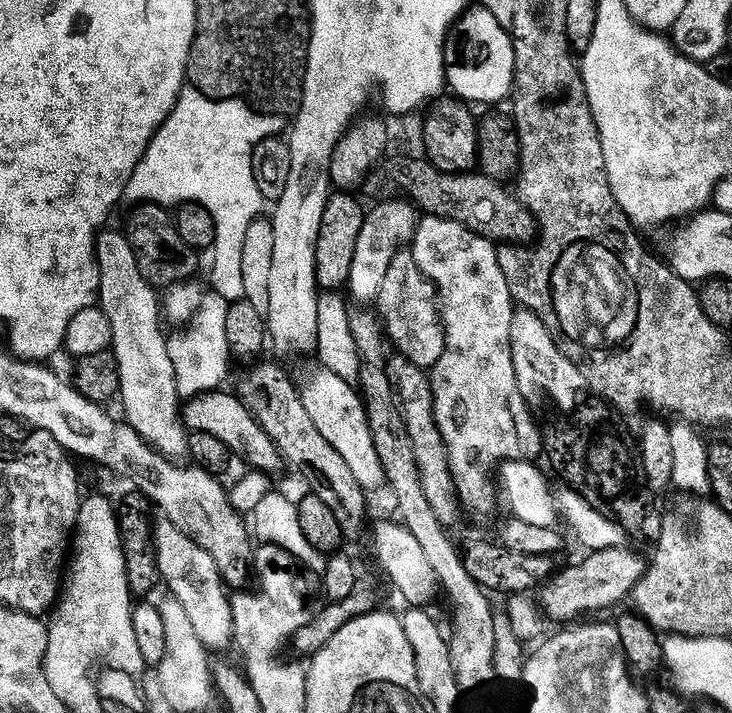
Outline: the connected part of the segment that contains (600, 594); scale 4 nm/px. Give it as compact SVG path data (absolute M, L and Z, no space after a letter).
M625 546L589 551L577 564L572 564L569 568L561 567L553 572L538 588L538 604L543 615L549 621L552 619L570 622L582 612L590 612L594 608L608 608L611 604L618 603L623 596L625 599L644 575L646 567L645 557L643 560L638 553L631 552L630 549L631 547Z

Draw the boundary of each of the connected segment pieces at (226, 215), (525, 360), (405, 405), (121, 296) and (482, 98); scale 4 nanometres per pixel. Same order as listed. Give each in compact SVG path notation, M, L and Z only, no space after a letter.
M195 86L181 87L170 114L152 135L152 140L146 146L138 166L134 166L134 174L130 174L124 187L123 199L165 206L175 206L183 204L186 200L193 200L210 210L217 237L242 237L246 234L246 226L250 226L250 222L262 212L262 197L252 173L252 151L260 140L277 135L281 131L280 124L281 117L265 114L249 106L243 99L212 100L202 95Z
M520 308L513 313L510 346L515 378L520 392L526 398L532 397L534 389L542 390L560 409L572 412L583 399L581 396L586 388L586 378L573 360L558 347L550 330L551 327L530 309Z
M399 354L391 355L387 359L387 372L401 402L402 416L410 442L412 442L412 452L414 452L414 460L419 470L422 490L437 521L444 528L450 528L457 524L460 516L462 517L462 512L459 500L455 497L452 475L449 474L448 451L445 449L444 439L433 418L431 379L425 369Z
M101 230L96 233L96 269L100 275L98 306L103 309L106 318L110 318L110 334L112 335L110 350L116 359L116 369L120 379L118 400L124 403L123 419L156 451L164 453L169 458L187 457L188 432L182 419L182 404L178 399L176 375L174 366L170 362L166 332L160 329L162 304L158 299L158 292L148 285L151 284L149 277L144 276L142 270L138 270L134 250L123 231L108 231Z
M469 6L464 9L463 12L460 13L459 16L456 17L456 23L452 25L449 33L448 38L446 41L446 52L447 52L447 60L444 65L444 78L447 84L447 87L453 93L456 93L463 101L471 102L473 105L476 104L488 104L484 106L492 106L495 100L500 100L509 95L512 90L512 79L514 78L514 46L512 45L512 38L509 32L509 29L498 22L498 18L494 18L494 14L490 14L490 10L486 10L485 8L481 8L479 6Z

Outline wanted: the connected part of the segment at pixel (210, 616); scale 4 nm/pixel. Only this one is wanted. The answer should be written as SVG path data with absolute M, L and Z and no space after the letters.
M167 518L157 519L153 523L152 548L156 552L163 587L169 588L174 598L178 598L179 604L185 608L186 615L190 617L190 622L198 634L198 642L202 642L209 650L231 645L234 640L232 602L218 566L214 566L214 558L210 558L210 554L206 554L206 550L202 550L198 542L191 540Z

